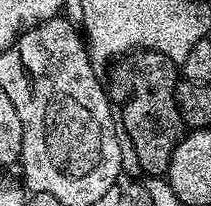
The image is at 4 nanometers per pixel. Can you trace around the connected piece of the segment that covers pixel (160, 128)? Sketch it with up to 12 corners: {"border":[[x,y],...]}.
{"border":[[155,50],[115,61],[108,97],[144,173],[184,133],[179,67]]}

